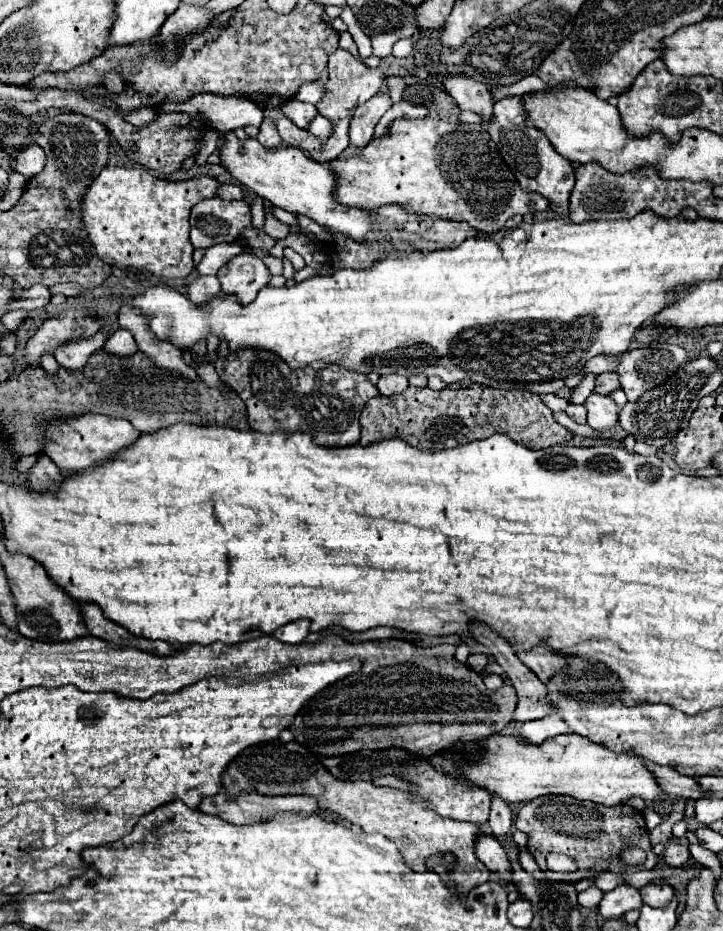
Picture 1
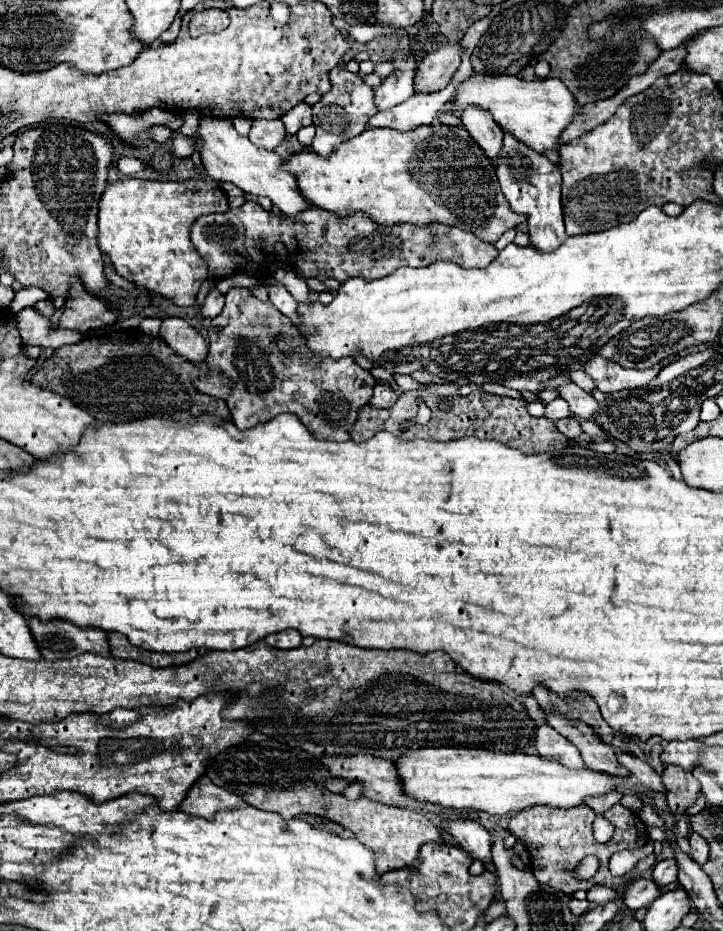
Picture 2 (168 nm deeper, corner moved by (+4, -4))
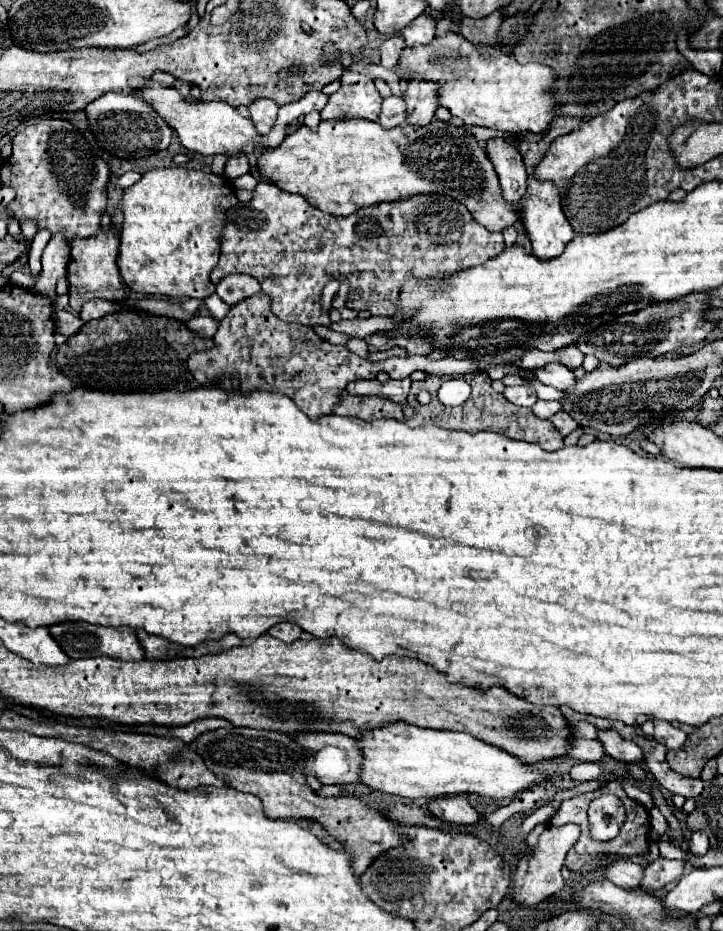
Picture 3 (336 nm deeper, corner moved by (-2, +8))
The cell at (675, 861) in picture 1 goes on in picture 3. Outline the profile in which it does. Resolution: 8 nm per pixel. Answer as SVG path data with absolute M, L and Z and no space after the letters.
M658 857L656 861L652 861L652 863L646 867L642 887L648 889L648 891L658 891L658 889L662 889L666 883L680 879L682 873L684 873L684 861Z

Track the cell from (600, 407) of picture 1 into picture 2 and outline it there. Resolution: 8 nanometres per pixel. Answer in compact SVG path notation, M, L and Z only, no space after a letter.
M566 383L566 385L560 385L556 387L558 391L558 397L562 397L570 411L582 419L592 419L592 413L598 409L598 403L594 401L594 397L582 389L578 389L578 385L574 383Z

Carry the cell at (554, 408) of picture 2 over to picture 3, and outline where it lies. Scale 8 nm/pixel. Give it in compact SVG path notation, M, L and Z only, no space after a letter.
M536 401L532 413L536 413L536 417L540 419L550 419L554 413L560 411L560 407L562 407L560 401Z

